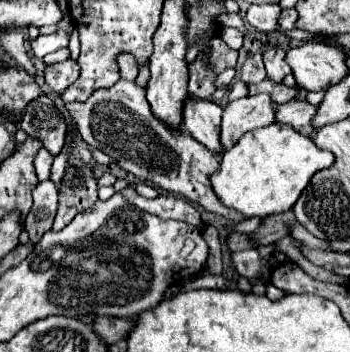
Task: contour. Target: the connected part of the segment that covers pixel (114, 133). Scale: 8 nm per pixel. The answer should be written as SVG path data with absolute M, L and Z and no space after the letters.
M119 80L107 90L97 90L85 102L73 102L65 106L73 122L77 124L79 136L91 148L97 148L111 156L127 172L169 192L183 194L185 198L213 214L219 214L233 222L243 220L243 214L223 206L223 202L211 188L209 178L219 170L219 156L211 154L203 144L195 142L195 138L187 136L187 132L175 138L175 134L171 134L171 130L167 130L163 122L153 118L151 106L145 98L145 90L139 88L135 82Z

